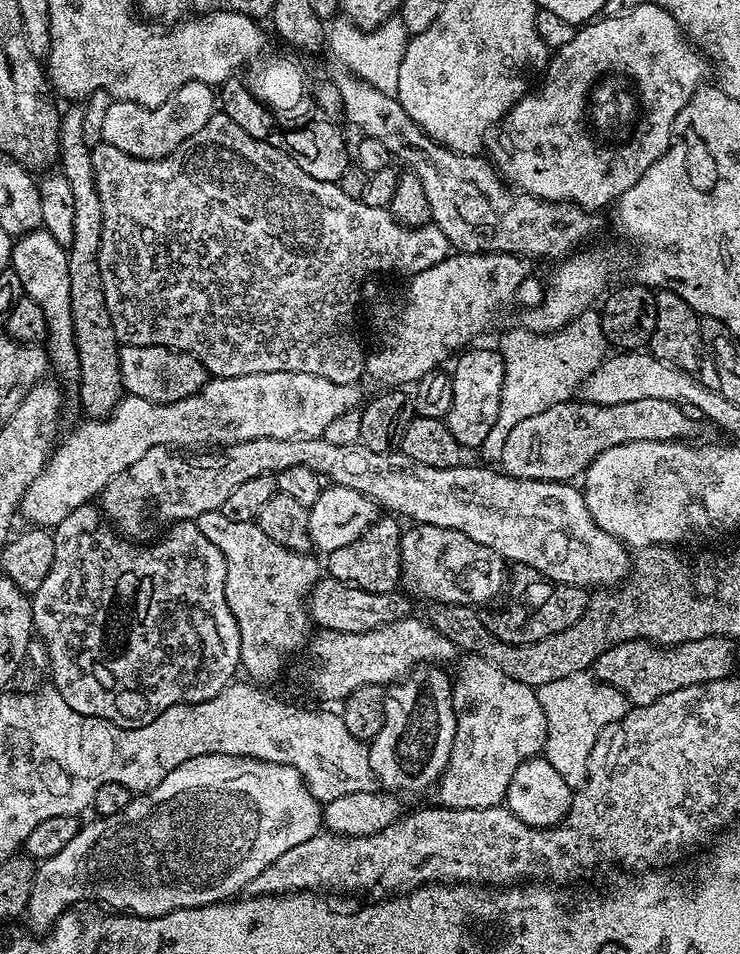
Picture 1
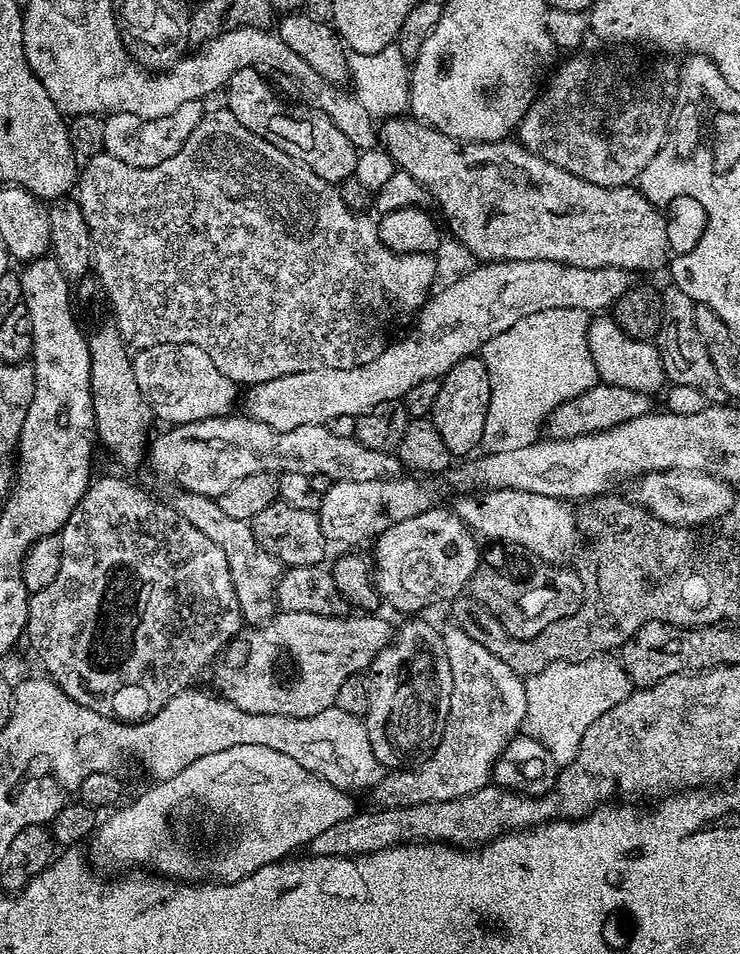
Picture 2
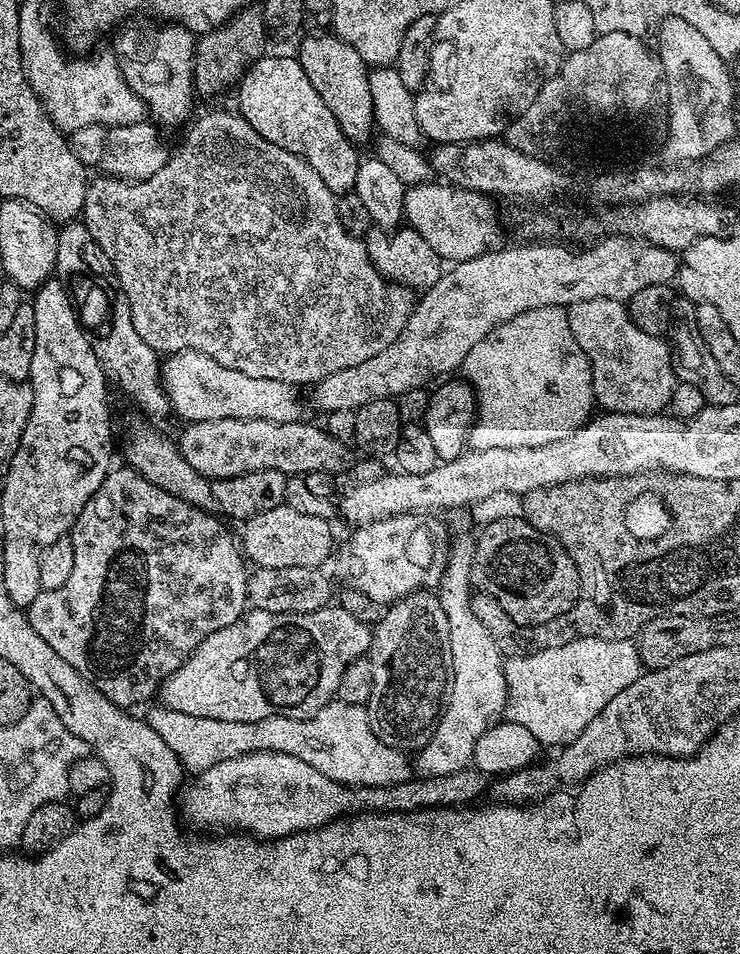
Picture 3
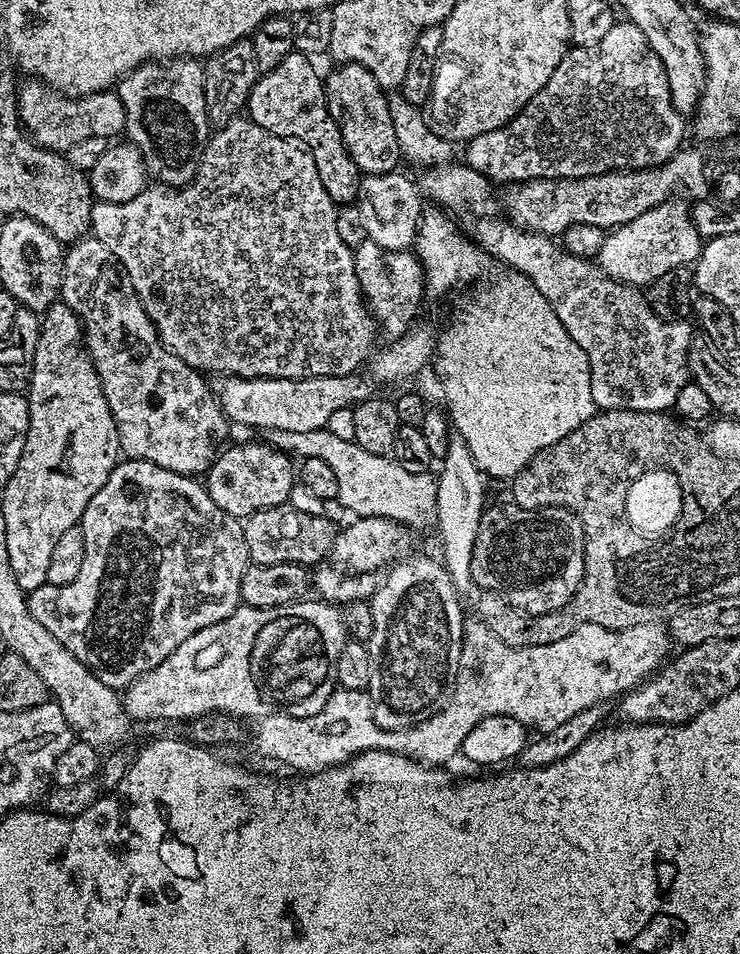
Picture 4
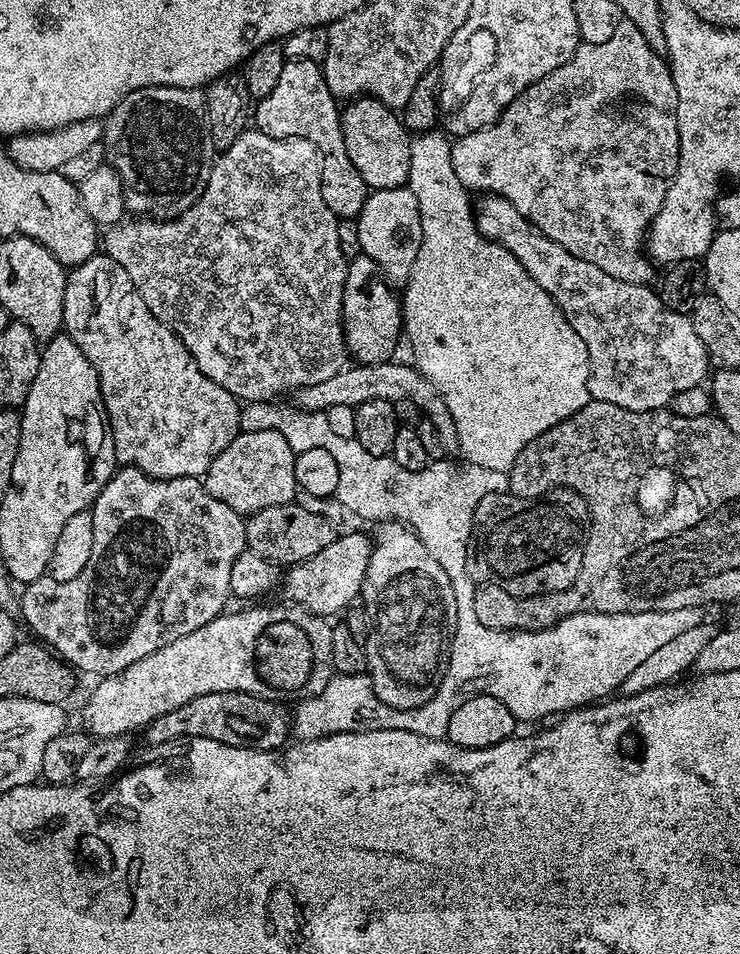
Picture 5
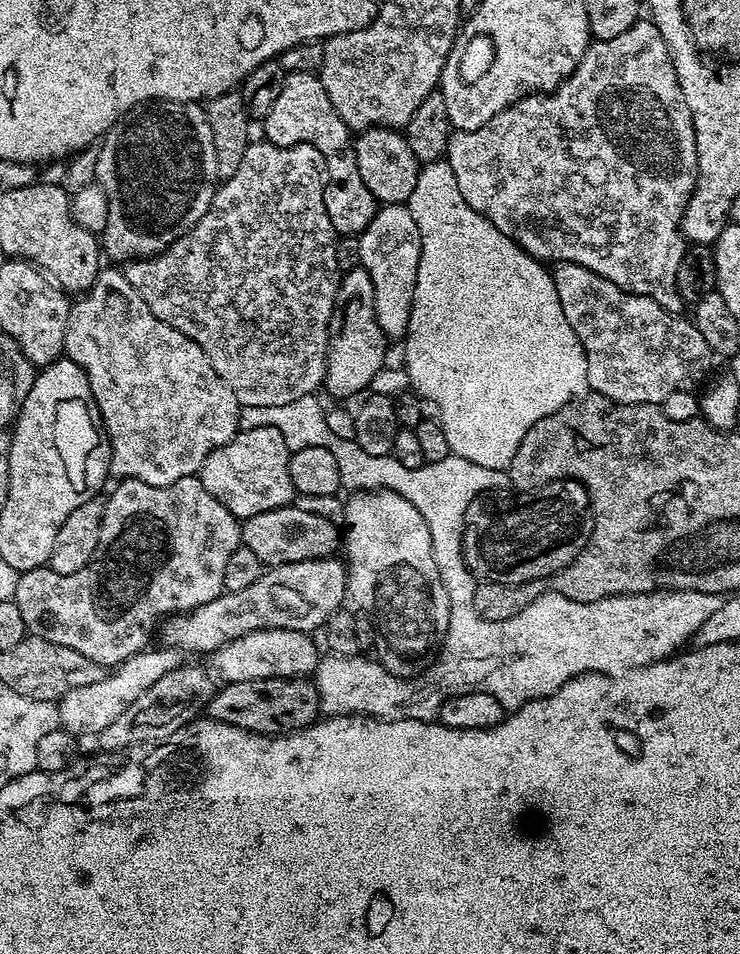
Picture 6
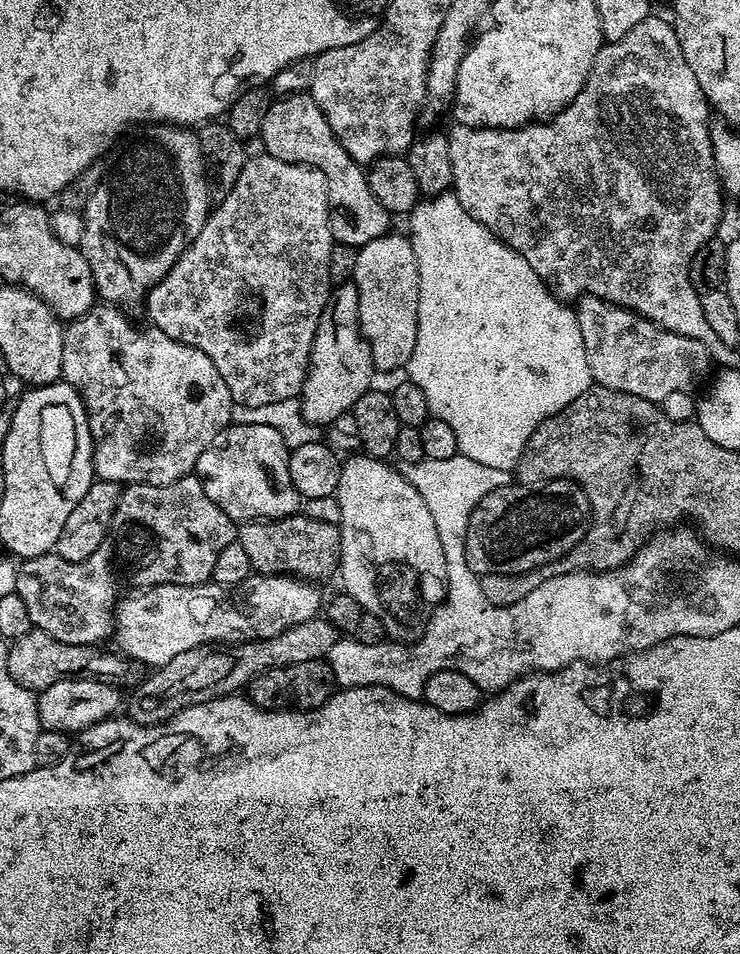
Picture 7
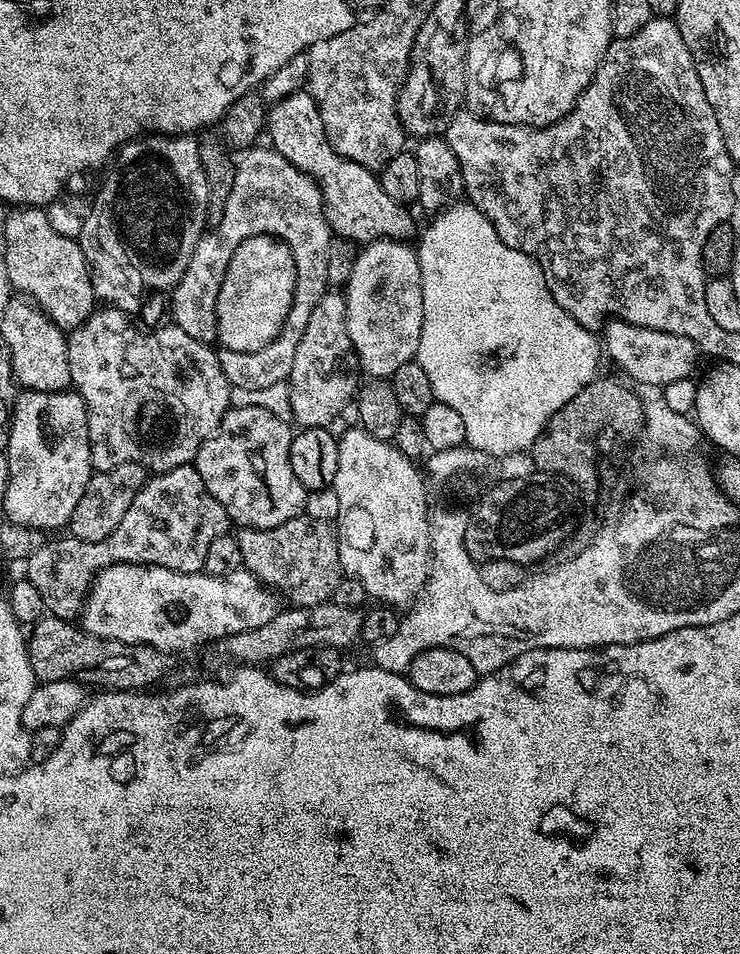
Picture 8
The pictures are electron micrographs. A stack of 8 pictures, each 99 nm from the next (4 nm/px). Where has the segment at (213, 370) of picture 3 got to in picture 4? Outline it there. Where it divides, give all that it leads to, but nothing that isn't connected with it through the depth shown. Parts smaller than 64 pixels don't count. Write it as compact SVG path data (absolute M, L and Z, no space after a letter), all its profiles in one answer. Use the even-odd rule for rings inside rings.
M367 375L319 376L318 378L242 378L241 376L220 376L214 384L216 400L220 409L233 425L245 424L248 428L265 428L269 433L274 430L306 434L310 430L327 428L334 410L353 409L364 400L373 399L374 384Z

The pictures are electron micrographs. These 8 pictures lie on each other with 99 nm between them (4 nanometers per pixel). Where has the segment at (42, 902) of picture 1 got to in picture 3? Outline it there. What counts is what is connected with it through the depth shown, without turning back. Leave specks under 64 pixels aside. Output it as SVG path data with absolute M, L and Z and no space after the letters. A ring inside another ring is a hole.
M251 752L238 758L226 758L226 762L210 766L210 770L199 773L193 780L196 781L188 789L183 789L178 800L178 808L183 819L185 816L196 828L224 828L220 830L228 834L251 834L262 840L276 840L280 836L292 836L296 832L309 832L349 814L420 812L430 808L468 806L475 803L475 799L484 792L486 794L490 786L489 777L484 772L469 766L455 771L454 774L409 778L390 786L361 788L334 782L326 778L322 770L314 770L314 766L302 762L302 758L294 758L281 752Z

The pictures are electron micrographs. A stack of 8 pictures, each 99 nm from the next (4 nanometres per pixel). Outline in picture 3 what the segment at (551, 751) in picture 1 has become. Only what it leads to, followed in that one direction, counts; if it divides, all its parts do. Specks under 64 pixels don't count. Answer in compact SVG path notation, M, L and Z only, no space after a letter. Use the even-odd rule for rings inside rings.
M578 638L574 642L566 642L557 648L529 651L529 656L516 654L505 659L504 673L508 687L507 719L518 722L518 726L526 726L530 734L542 746L570 744L592 719L612 701L630 682L634 682L642 674L639 647L632 640L607 640L606 638Z

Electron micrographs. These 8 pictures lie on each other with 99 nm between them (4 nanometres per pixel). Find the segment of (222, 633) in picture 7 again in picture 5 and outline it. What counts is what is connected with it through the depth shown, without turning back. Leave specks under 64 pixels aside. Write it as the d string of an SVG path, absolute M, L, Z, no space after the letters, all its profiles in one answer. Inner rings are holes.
M358 531L354 534L337 536L334 542L330 542L330 546L326 546L326 550L318 550L318 554L314 554L314 558L306 558L301 564L291 565L282 580L282 593L284 592L285 598L288 599L285 601L325 618L332 618L335 612L343 613L355 601L352 599L355 596L357 599L361 595L366 572L370 566L373 541L369 537L367 540L364 535L363 531Z

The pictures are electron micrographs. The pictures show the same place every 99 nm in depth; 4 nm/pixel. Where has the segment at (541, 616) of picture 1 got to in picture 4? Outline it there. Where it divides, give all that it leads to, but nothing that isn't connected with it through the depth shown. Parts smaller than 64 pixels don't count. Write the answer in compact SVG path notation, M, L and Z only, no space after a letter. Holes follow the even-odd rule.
M511 502L485 507L474 554L470 558L472 582L477 589L502 594L525 616L550 614L565 608L584 581L584 527L568 508L523 508Z

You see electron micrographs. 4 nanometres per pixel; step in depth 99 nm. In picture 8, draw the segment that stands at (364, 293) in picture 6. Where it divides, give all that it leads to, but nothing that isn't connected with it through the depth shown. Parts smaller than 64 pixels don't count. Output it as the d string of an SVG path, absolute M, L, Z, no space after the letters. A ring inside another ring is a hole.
M340 290L325 291L318 298L314 310L310 310L306 331L298 342L294 366L286 383L292 407L291 419L300 423L298 425L301 429L328 428L331 420L347 404L349 407L362 384L360 363L350 342L350 330L346 326L345 297L345 293Z

